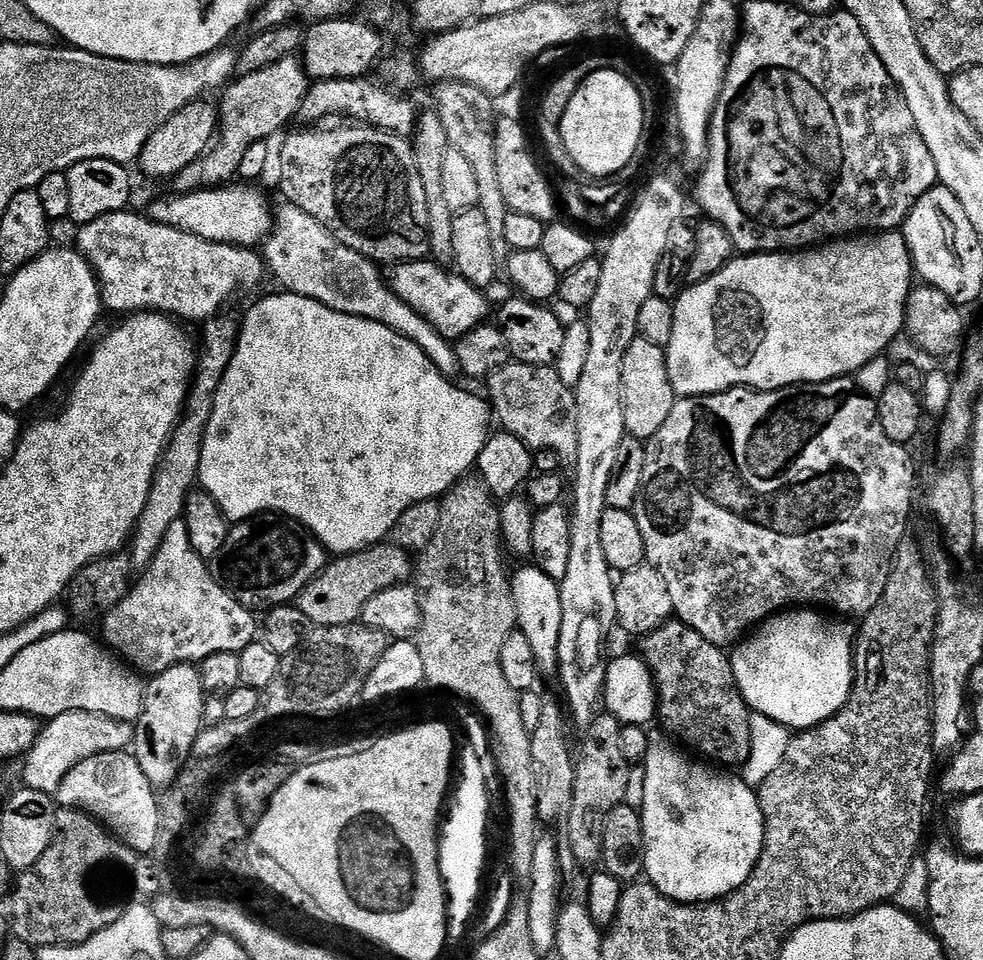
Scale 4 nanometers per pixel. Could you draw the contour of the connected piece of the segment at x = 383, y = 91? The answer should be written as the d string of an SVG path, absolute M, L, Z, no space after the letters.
M372 78L355 80L317 80L311 85L300 107L299 119L308 126L324 122L327 116L349 116L349 121L363 122L370 128L395 132L397 136L411 137L416 130L418 111L404 96L399 96L391 87L383 88Z

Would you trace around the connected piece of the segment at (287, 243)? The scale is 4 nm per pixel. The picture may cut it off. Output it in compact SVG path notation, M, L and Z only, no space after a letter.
M285 203L285 208L276 208L272 235L262 245L266 268L280 279L280 288L322 302L342 314L366 318L410 338L434 362L438 371L449 378L461 375L456 349L418 310L410 310L394 290L390 290L385 273L362 254L342 246L322 222L310 218L295 204Z

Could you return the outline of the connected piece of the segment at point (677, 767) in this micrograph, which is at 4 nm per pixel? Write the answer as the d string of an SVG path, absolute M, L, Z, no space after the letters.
M660 730L648 733L643 768L645 802L639 810L646 842L647 883L680 904L723 900L741 888L764 849L764 815L757 789L739 775L731 776L731 771L693 758Z

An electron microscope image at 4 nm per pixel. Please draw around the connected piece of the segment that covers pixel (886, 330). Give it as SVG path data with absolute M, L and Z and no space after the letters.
M899 231L860 234L855 238L837 238L825 242L815 250L793 250L791 252L765 252L763 254L740 254L714 278L685 287L674 301L674 335L666 349L670 382L677 397L709 396L715 392L727 392L729 388L751 388L762 392L772 392L775 388L793 388L795 384L821 384L836 380L840 376L851 377L859 368L866 366L875 356L887 353L890 342L904 332L904 311L908 293L914 287L912 255L903 235Z

